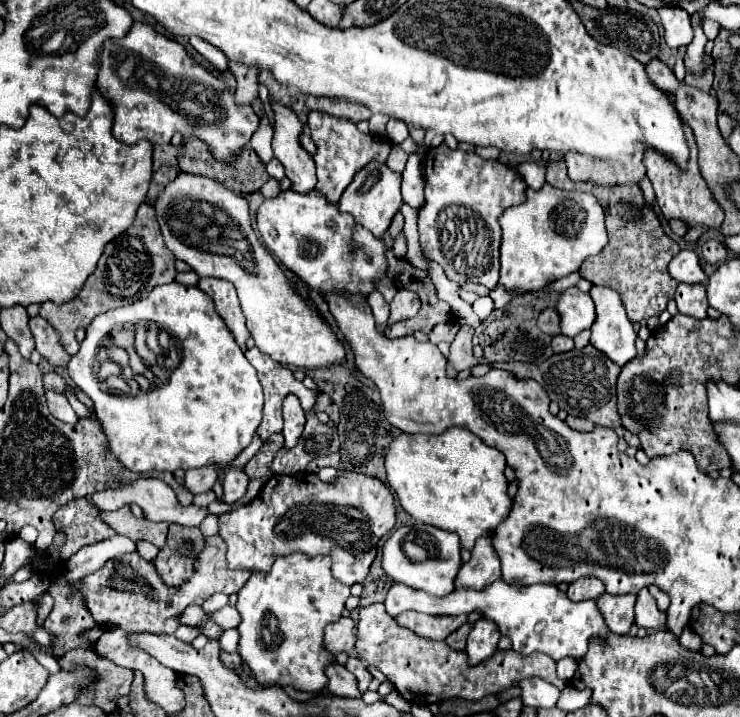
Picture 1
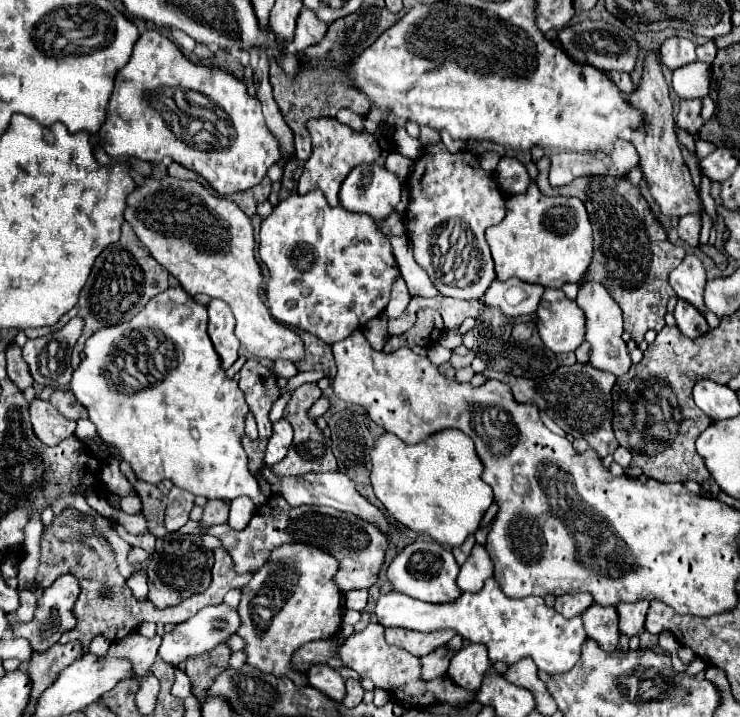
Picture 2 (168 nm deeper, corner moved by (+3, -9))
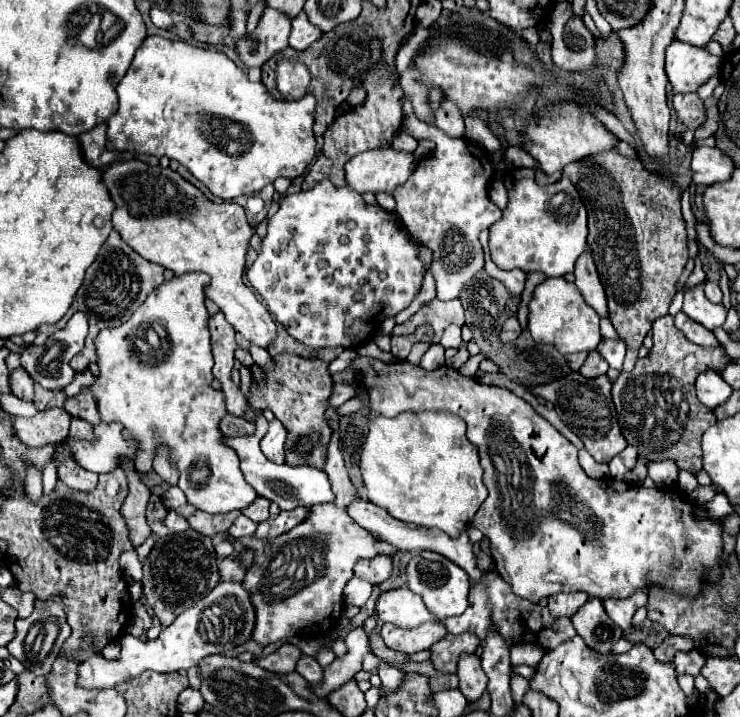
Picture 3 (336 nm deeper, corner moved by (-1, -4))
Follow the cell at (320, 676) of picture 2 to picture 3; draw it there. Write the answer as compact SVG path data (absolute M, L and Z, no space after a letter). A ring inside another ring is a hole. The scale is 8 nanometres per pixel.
M301 655L299 661L297 661L297 665L295 665L295 671L301 673L301 677L305 677L307 683L311 683L311 685L319 685L321 683L323 669L319 667L319 663L313 657Z

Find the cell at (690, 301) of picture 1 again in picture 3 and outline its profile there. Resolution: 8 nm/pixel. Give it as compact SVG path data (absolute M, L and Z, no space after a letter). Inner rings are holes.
M681 311L675 315L675 325L687 337L687 341L691 341L695 345L701 345L701 347L717 347L719 345L715 335L709 329L705 329L703 325L697 325L693 319L689 319Z

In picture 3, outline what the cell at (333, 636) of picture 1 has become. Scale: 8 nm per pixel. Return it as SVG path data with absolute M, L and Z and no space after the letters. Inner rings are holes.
M285 643L279 649L275 649L273 653L265 655L265 657L257 657L255 665L261 665L261 669L267 669L271 673L279 673L281 675L281 673L293 671L299 657L301 657L301 651L295 645Z

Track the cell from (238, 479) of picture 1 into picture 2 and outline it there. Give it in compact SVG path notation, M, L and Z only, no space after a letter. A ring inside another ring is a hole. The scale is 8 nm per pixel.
M209 500L209 502L205 504L205 512L203 512L201 524L203 524L203 526L223 524L223 522L227 522L227 514L229 514L229 502Z

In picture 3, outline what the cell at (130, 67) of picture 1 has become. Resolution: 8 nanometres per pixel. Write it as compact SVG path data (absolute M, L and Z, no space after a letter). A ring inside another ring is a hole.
M147 37L137 49L129 71L117 85L117 93L119 109L107 121L107 149L175 159L223 201L259 193L277 177L295 179L307 171L315 155L315 97L307 93L299 101L279 101L261 81L251 81L243 69L215 49L163 37Z

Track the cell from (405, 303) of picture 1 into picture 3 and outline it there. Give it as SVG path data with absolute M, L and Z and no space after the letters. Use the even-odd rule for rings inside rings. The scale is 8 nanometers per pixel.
M433 299L429 307L421 307L417 315L413 315L407 323L397 325L393 329L393 335L411 335L419 325L431 325L435 331L435 343L439 343L441 333L449 325L463 325L465 323L465 313L461 307L459 299L453 299L449 303L443 303L439 299Z

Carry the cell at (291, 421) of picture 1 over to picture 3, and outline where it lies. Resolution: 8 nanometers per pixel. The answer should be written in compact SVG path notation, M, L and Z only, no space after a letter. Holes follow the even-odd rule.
M273 419L269 423L269 431L267 435L261 439L261 451L263 455L273 461L273 463L285 463L285 439L287 439L287 431L285 427L281 425L281 421Z

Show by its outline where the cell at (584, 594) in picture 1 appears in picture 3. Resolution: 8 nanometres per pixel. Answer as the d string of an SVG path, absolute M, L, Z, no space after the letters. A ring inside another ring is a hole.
M557 593L549 597L549 611L553 617L571 617L583 603L587 601L587 593Z

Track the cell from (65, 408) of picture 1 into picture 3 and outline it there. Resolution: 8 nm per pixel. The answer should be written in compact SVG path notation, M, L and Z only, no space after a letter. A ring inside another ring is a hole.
M45 409L31 419L15 419L13 429L23 441L23 445L35 449L45 445L55 445L69 435L71 415L65 409Z

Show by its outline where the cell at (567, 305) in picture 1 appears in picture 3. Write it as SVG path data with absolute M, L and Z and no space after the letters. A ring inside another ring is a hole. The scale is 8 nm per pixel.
M549 277L539 283L533 291L533 299L527 305L527 327L535 343L549 343L561 355L593 351L601 341L599 333L599 315L589 307L581 293L575 289L575 283L567 283L563 277Z

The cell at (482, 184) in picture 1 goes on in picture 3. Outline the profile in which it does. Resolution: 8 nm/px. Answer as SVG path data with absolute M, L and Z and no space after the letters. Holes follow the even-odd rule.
M415 115L403 119L403 129L417 139L435 141L437 147L429 157L417 163L417 169L405 185L399 185L393 191L397 201L395 213L413 237L433 251L429 269L437 281L437 299L451 301L459 297L463 285L473 281L485 265L479 233L501 219L499 207L493 205L487 195L487 181L493 175L491 159L483 147L477 147L463 137L449 137L435 125L419 121Z

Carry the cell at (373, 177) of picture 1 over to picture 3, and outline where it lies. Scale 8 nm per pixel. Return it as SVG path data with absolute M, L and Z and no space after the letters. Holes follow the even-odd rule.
M393 147L371 149L355 155L347 165L347 185L357 193L393 193L415 169L413 153L401 153Z

